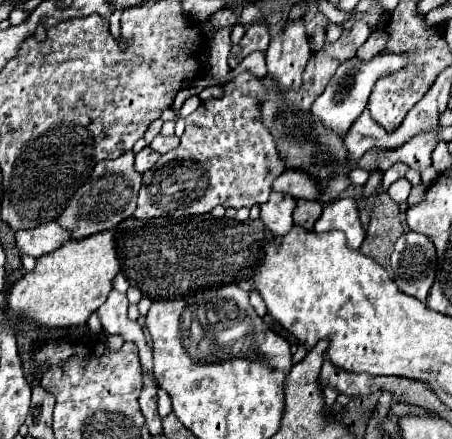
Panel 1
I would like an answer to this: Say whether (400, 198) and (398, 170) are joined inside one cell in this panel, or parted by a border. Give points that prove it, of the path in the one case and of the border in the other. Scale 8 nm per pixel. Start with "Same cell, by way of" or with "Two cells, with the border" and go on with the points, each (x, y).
Two cells, with the border (387, 192), (388, 188), (390, 188), (390, 186), (394, 182), (396, 182), (396, 180), (405, 177)

